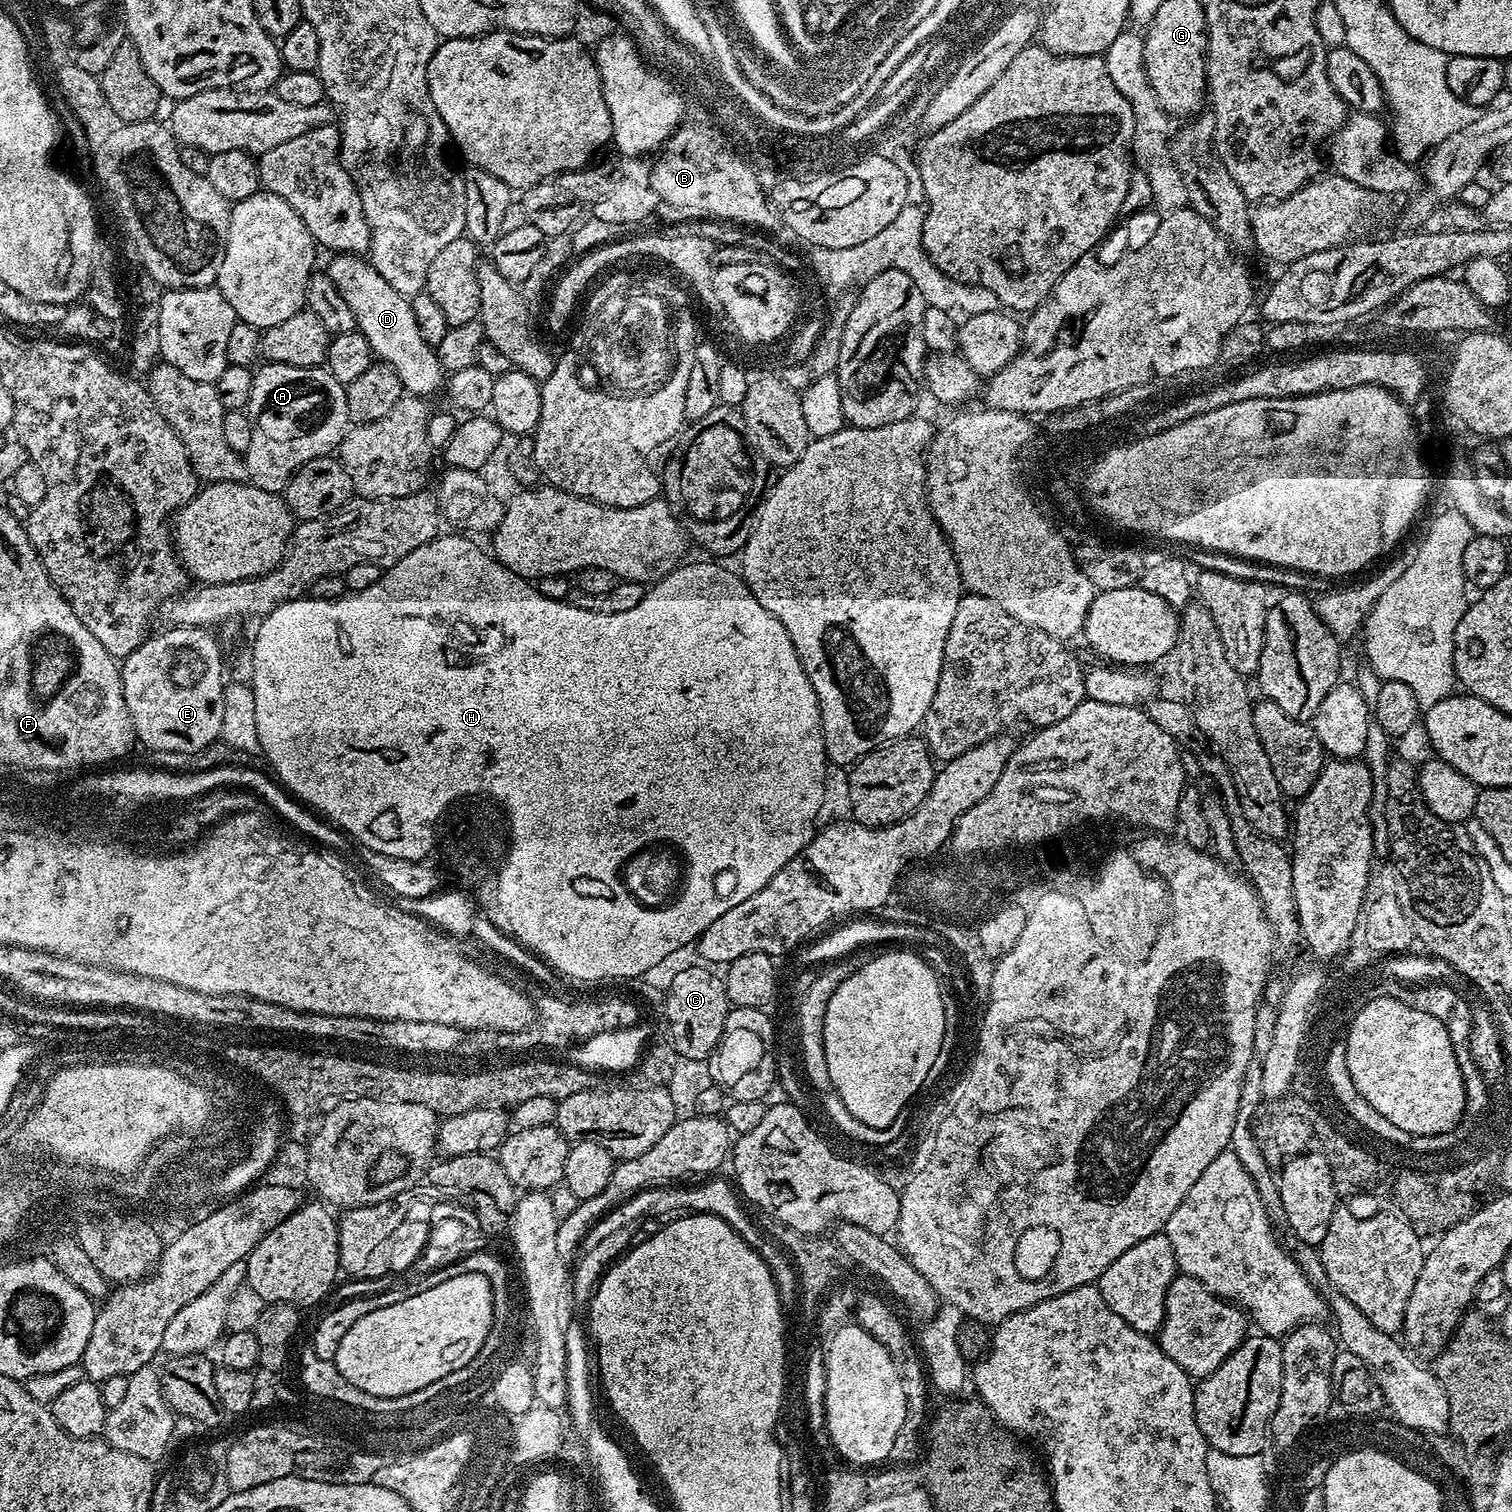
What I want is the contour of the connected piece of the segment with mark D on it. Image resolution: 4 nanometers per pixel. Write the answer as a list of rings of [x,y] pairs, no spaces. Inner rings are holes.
[[[336,254],[326,265],[330,282],[342,294],[346,306],[356,319],[356,326],[360,333],[370,342],[372,355],[377,361],[389,364],[398,374],[404,384],[405,393],[413,396],[431,397],[431,392],[441,391],[446,380],[446,373],[440,367],[440,360],[436,357],[433,345],[418,334],[418,322],[414,322],[414,310],[409,297],[398,294],[386,278],[372,268],[367,259],[356,254]]]

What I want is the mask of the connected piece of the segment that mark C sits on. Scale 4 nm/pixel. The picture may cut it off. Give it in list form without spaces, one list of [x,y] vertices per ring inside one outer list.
[[[708,966],[700,968],[684,968],[672,981],[666,985],[666,995],[664,997],[663,1019],[668,1019],[666,1031],[671,1036],[673,1046],[676,1047],[678,1056],[685,1056],[690,1059],[707,1061],[712,1055],[712,1051],[718,1046],[722,1038],[722,1030],[725,1028],[725,1019],[730,1011],[730,1003],[727,998],[723,979],[715,976],[713,969]]]

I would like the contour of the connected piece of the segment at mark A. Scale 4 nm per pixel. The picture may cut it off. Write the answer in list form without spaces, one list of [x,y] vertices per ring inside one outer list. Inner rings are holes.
[[[264,362],[253,371],[252,377],[254,390],[250,394],[250,402],[246,409],[248,419],[252,422],[250,450],[243,453],[244,465],[248,471],[247,483],[267,492],[280,494],[300,467],[305,466],[312,459],[331,457],[344,441],[344,434],[350,427],[346,388],[345,385],[339,384],[324,366],[299,368]]]

